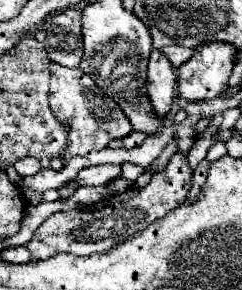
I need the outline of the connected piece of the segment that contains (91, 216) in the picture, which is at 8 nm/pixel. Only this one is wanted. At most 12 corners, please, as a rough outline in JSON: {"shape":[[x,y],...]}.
{"shape":[[175,153],[129,201],[59,211],[33,259],[105,253],[179,207],[193,169]]}

